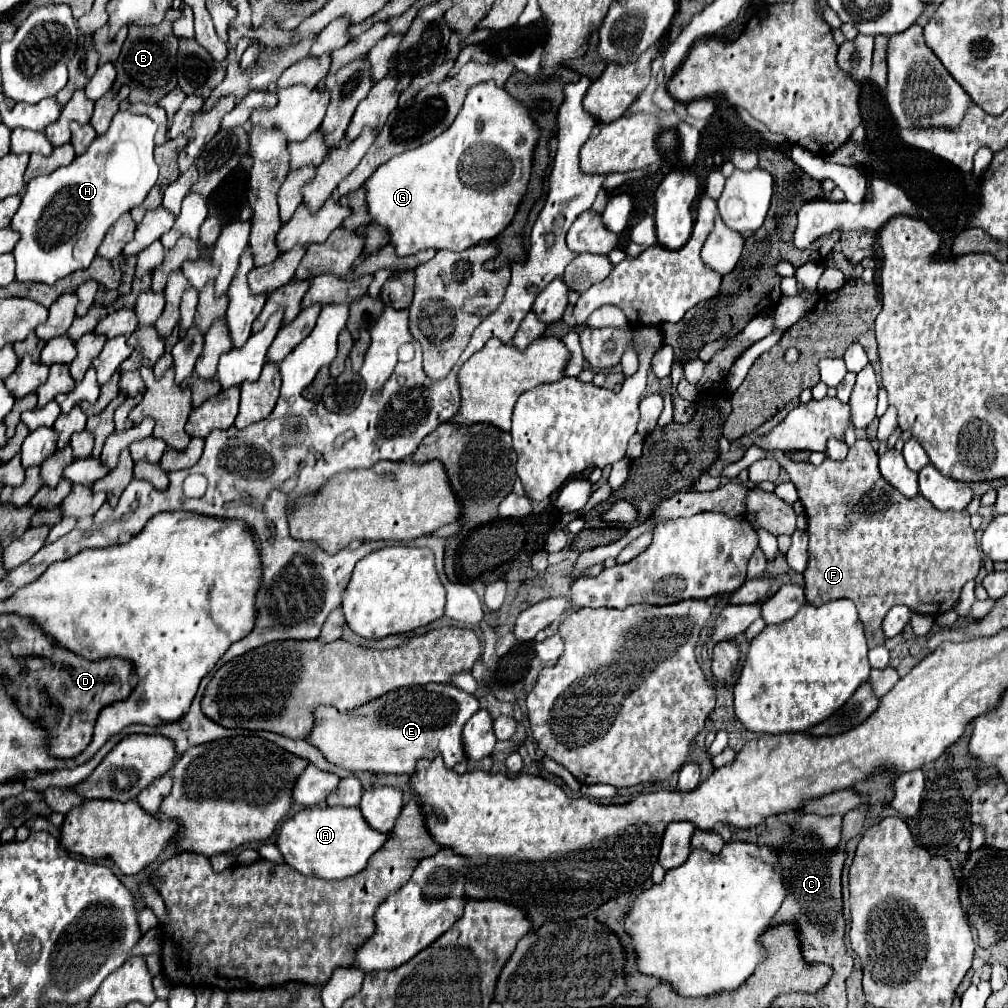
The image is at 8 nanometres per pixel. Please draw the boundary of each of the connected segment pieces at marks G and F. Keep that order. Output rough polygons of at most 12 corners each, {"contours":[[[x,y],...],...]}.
{"contours":[[[493,81],[365,185],[401,257],[513,221],[539,127]],[[869,439],[777,457],[809,519],[805,597],[938,616],[981,569],[967,511],[903,497]]]}

